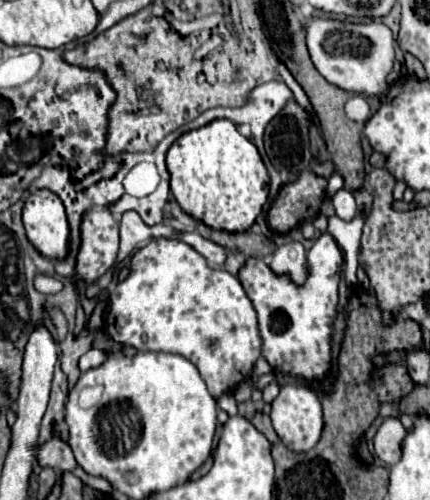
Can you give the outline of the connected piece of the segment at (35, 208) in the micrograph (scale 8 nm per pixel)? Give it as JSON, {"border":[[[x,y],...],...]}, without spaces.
{"border":[[[35,190],[23,206],[23,224],[31,246],[47,260],[61,262],[67,258],[69,222],[61,198],[49,190]]]}

